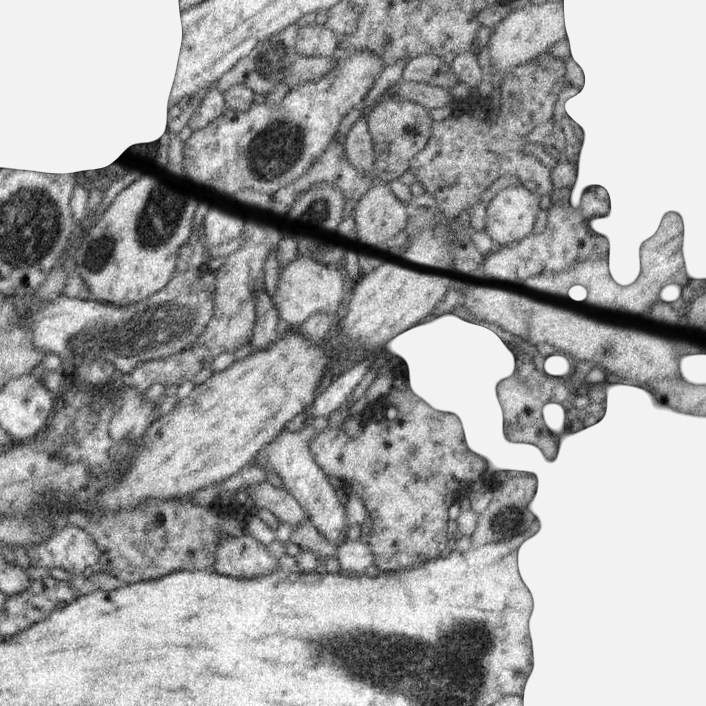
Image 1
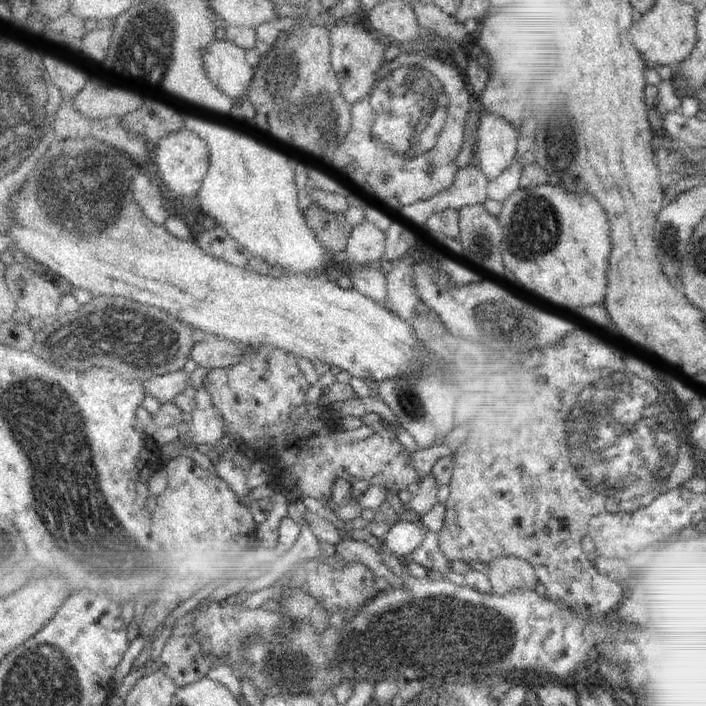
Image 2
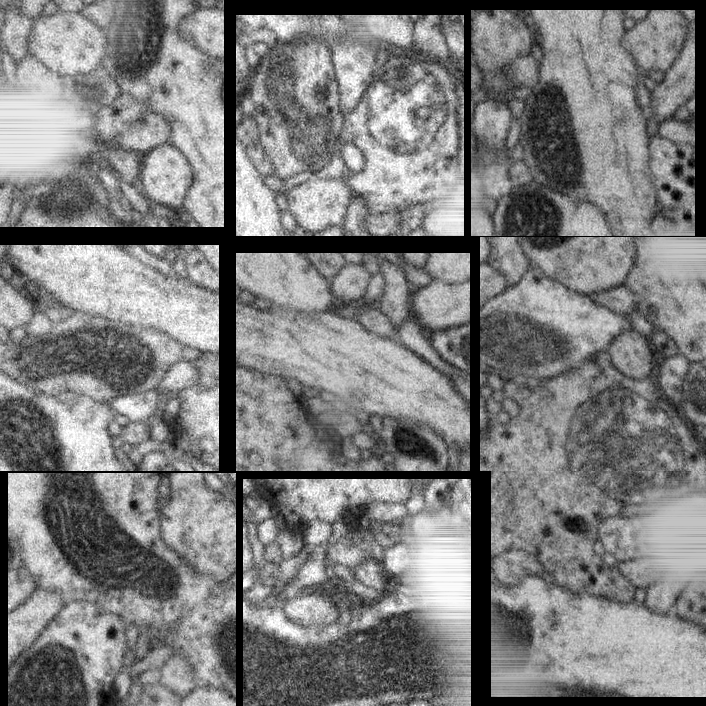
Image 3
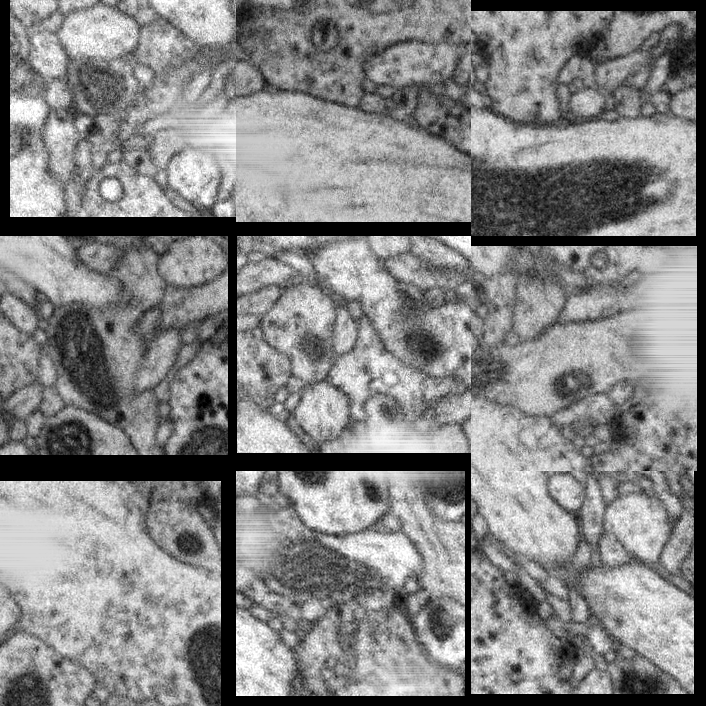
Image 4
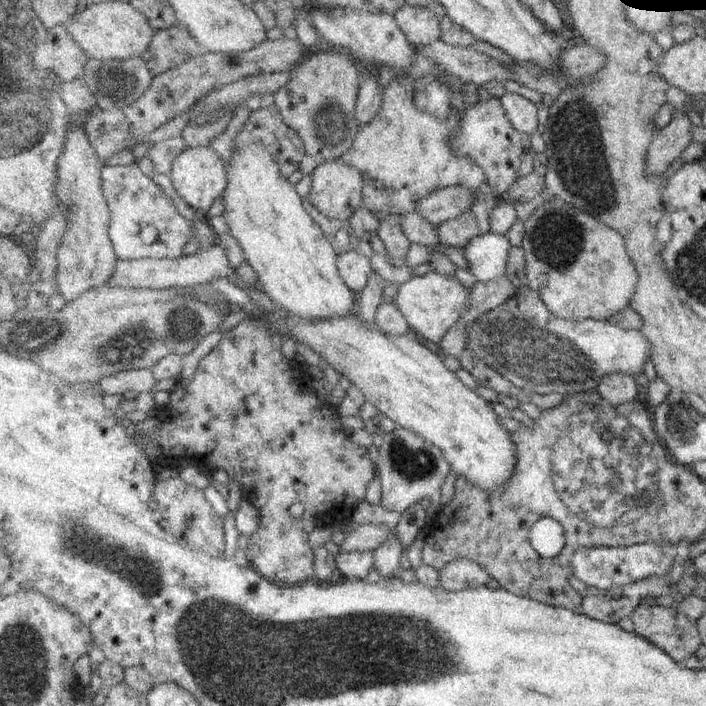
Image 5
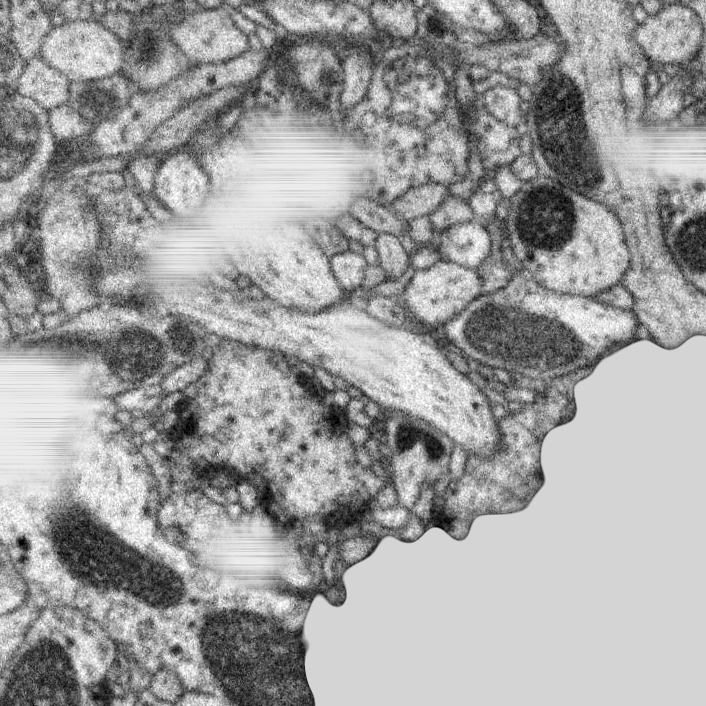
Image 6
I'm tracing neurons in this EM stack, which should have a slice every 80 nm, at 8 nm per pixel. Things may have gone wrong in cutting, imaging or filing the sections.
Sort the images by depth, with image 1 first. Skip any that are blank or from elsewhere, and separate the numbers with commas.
1, 4, 5, 6, 3, 2

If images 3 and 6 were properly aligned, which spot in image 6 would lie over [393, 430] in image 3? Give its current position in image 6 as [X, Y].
[394, 413]

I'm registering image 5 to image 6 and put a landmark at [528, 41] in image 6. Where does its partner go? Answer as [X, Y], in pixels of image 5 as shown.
[552, 56]

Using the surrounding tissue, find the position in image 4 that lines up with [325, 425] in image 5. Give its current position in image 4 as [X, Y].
[554, 649]

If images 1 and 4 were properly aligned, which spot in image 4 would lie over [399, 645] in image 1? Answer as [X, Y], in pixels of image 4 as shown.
[532, 191]

